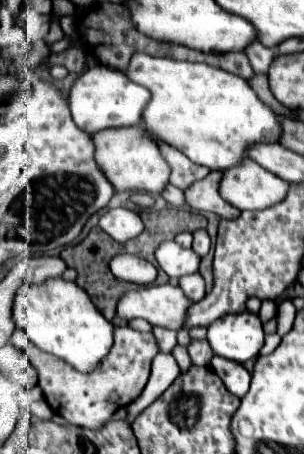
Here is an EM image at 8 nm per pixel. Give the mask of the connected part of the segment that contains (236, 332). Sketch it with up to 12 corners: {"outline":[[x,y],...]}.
{"outline":[[260,318],[212,322],[208,344],[216,356],[244,364],[264,344]]}

